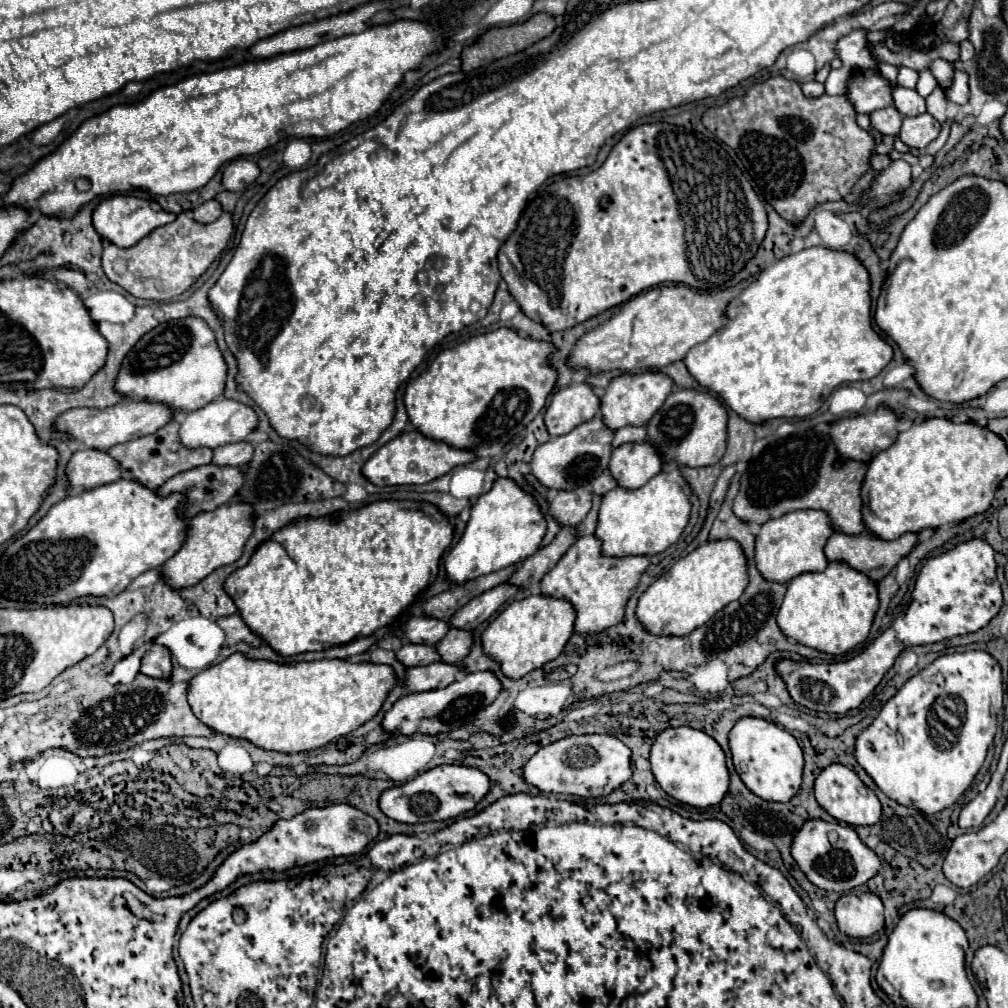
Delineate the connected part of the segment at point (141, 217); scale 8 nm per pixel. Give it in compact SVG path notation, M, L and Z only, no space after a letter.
M110 196L106 200L102 200L94 212L92 212L92 222L94 222L94 228L96 232L110 240L112 244L116 246L122 246L122 248L130 248L134 244L138 244L146 234L150 234L154 228L158 226L164 226L164 224L170 224L176 220L176 214L172 212L164 212L164 210L152 210L148 206L146 200L140 200L140 198L134 198L134 196Z

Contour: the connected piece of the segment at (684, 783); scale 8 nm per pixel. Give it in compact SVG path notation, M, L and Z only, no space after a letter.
M688 726L664 730L662 734L658 734L652 746L650 764L662 790L684 804L696 808L716 806L728 792L730 772L726 768L726 754L720 744L702 730L694 730Z

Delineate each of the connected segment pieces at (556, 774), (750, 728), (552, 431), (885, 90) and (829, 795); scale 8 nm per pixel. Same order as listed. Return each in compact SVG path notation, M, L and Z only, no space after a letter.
M608 734L568 736L540 748L524 766L524 778L540 792L572 794L580 798L604 798L632 778L632 750Z
M742 718L730 732L730 750L736 772L756 796L770 802L788 802L798 794L802 784L804 756L796 738L788 730L764 718Z
M574 384L554 394L544 414L544 424L550 436L562 436L576 426L596 418L600 412L600 400L588 384Z
M860 70L862 74L850 74L846 98L856 114L872 114L874 110L892 106L892 86L874 70Z
M830 764L828 768L820 772L814 784L814 794L816 794L818 804L830 816L834 816L840 822L848 822L850 826L872 826L880 820L882 808L880 808L878 796L868 786L864 786L864 782L850 768L842 764Z

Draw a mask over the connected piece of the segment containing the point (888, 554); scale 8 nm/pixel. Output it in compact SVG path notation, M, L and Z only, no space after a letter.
M836 532L828 538L828 544L824 546L824 554L828 562L846 562L852 570L866 574L872 582L880 582L912 550L914 542L916 542L916 534L904 534L892 542L884 542L868 532L862 532L860 536L846 536Z

